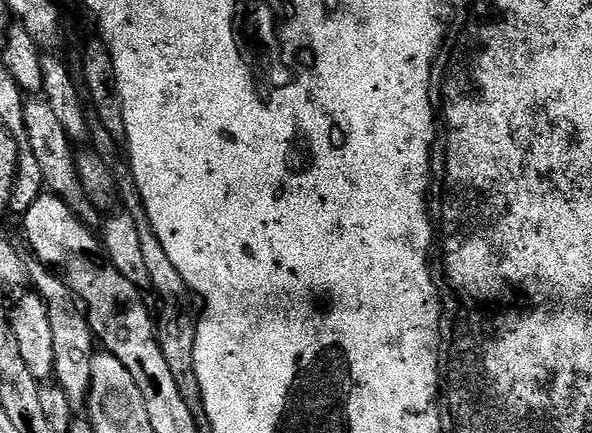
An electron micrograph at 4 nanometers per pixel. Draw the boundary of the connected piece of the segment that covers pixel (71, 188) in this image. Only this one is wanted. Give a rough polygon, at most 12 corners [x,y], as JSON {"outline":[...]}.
{"outline":[[41,96],[23,120],[45,190],[86,226],[99,210],[77,171],[75,144]]}

